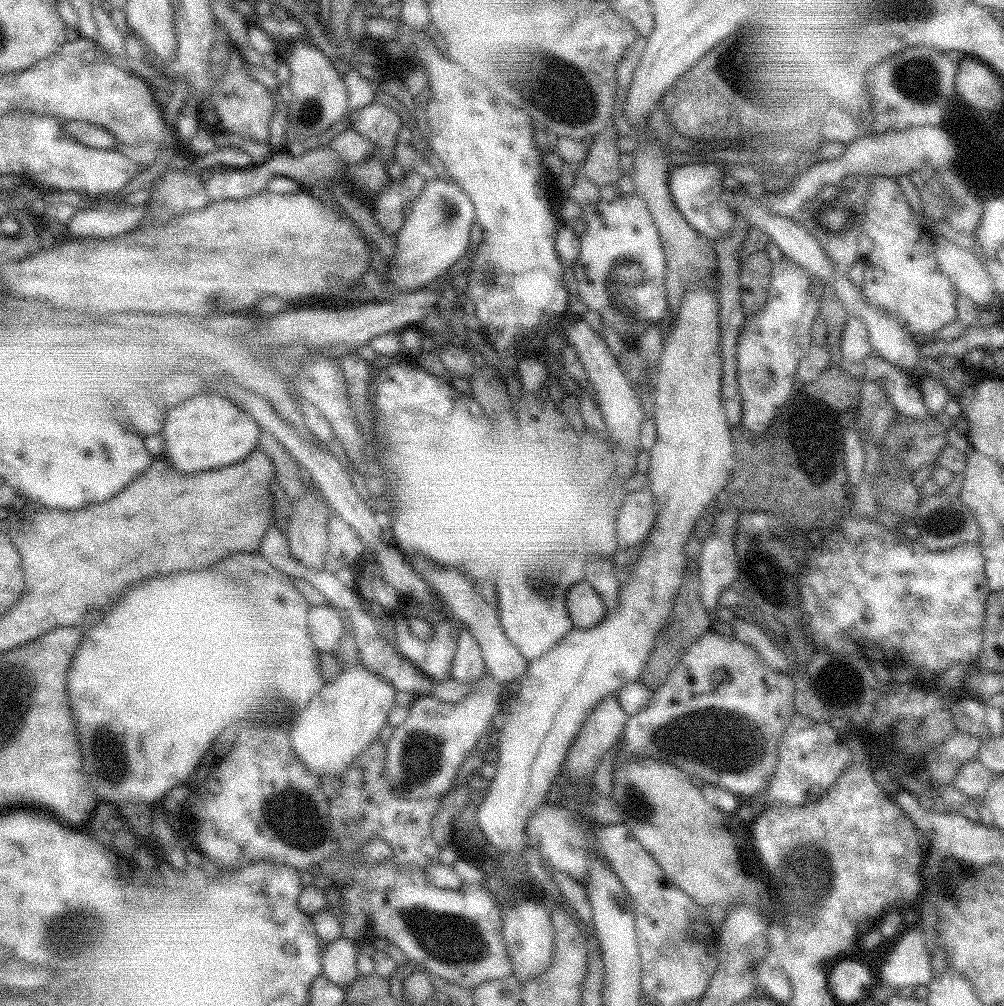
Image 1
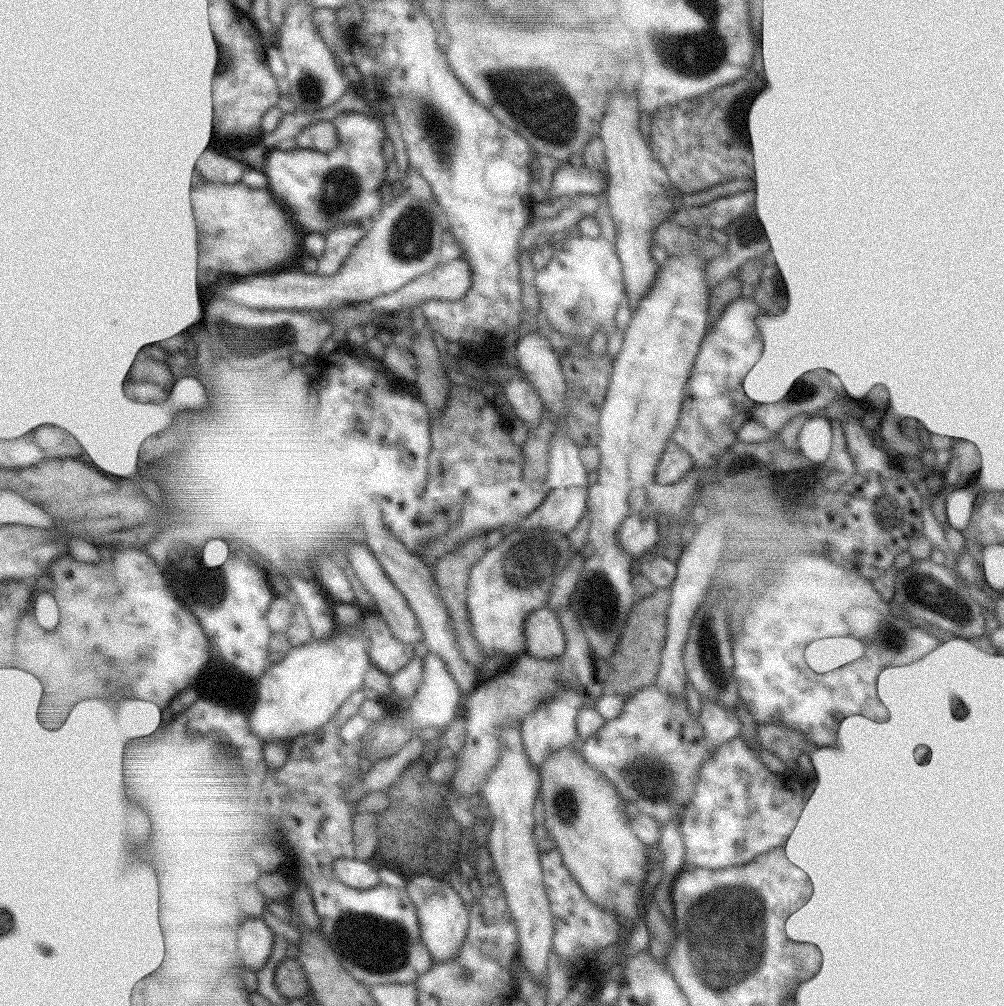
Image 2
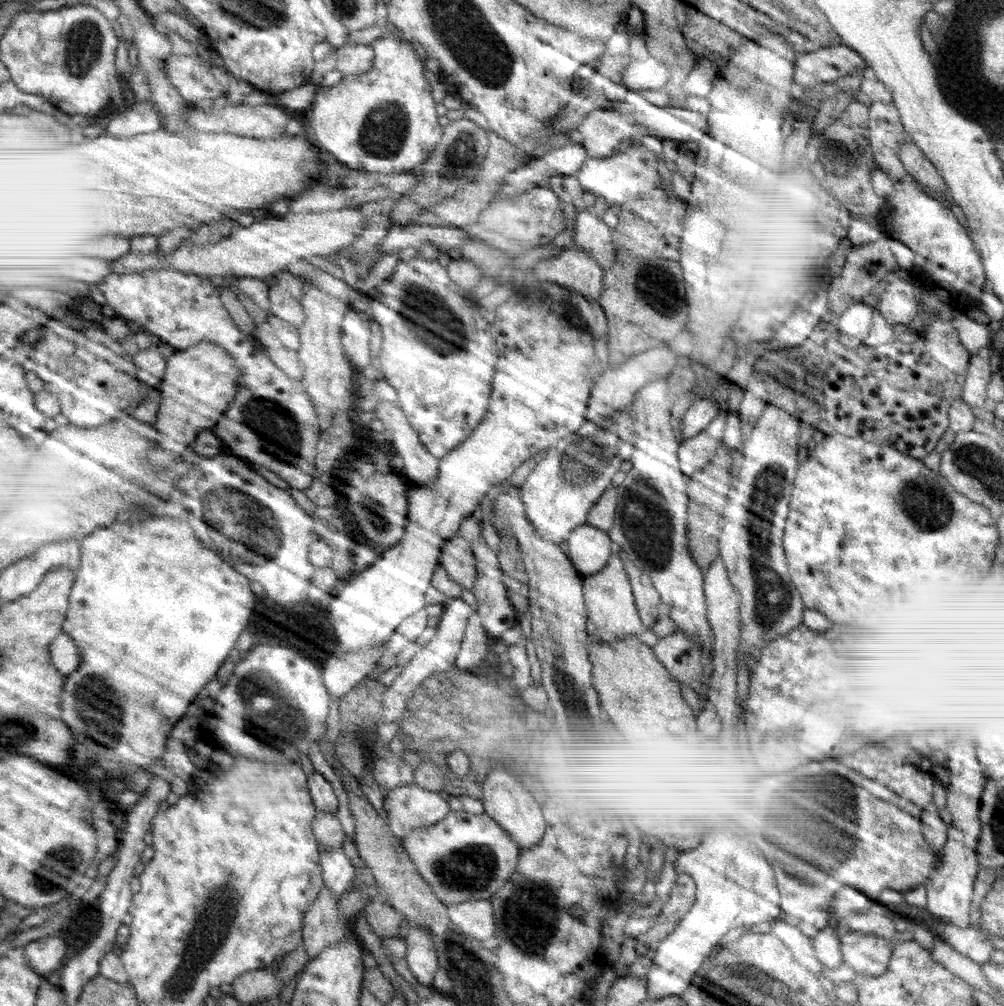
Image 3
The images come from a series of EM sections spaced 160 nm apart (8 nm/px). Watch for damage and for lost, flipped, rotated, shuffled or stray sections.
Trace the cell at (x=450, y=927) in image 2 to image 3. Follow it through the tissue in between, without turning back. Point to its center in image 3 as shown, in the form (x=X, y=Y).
(x=507, y=801)

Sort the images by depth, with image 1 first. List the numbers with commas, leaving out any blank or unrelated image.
1, 2, 3

